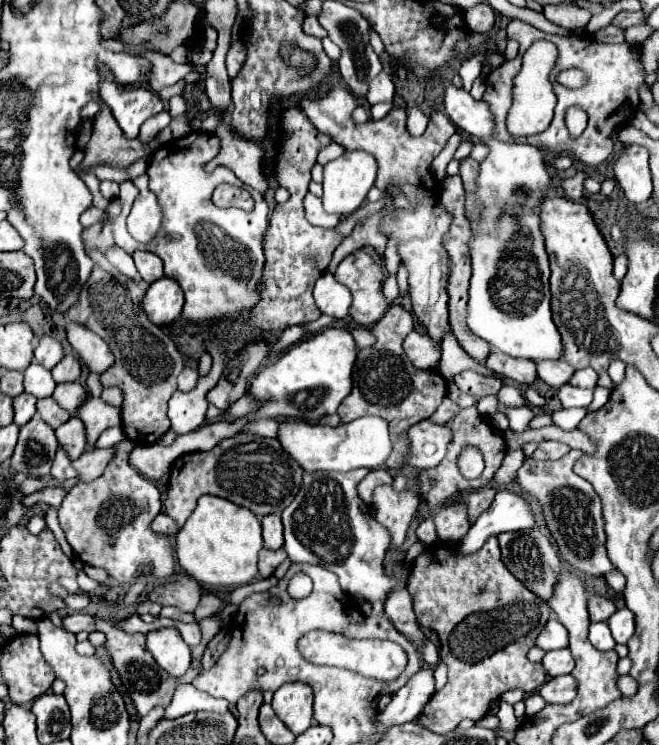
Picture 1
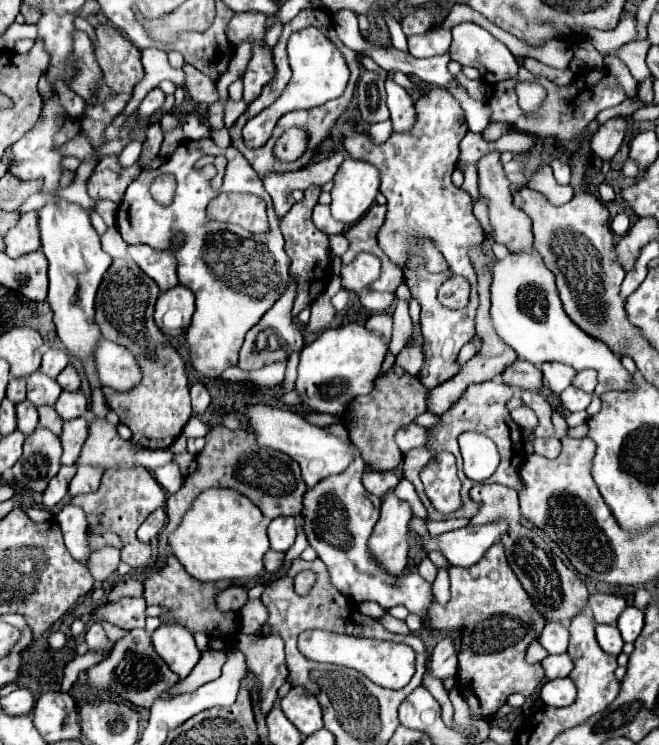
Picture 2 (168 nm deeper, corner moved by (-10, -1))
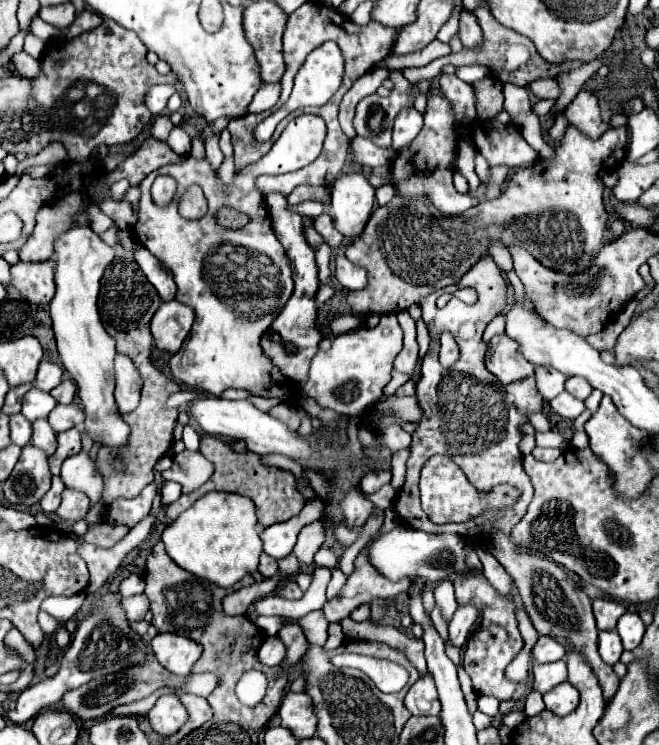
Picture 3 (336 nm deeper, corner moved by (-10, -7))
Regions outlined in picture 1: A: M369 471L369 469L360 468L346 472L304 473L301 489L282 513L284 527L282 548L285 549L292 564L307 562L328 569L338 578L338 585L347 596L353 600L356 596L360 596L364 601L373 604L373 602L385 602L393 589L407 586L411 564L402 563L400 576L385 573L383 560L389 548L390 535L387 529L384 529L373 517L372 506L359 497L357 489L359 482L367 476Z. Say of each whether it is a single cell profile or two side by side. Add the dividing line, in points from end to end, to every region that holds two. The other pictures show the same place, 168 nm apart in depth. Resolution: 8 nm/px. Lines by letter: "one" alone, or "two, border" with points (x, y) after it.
A: one

